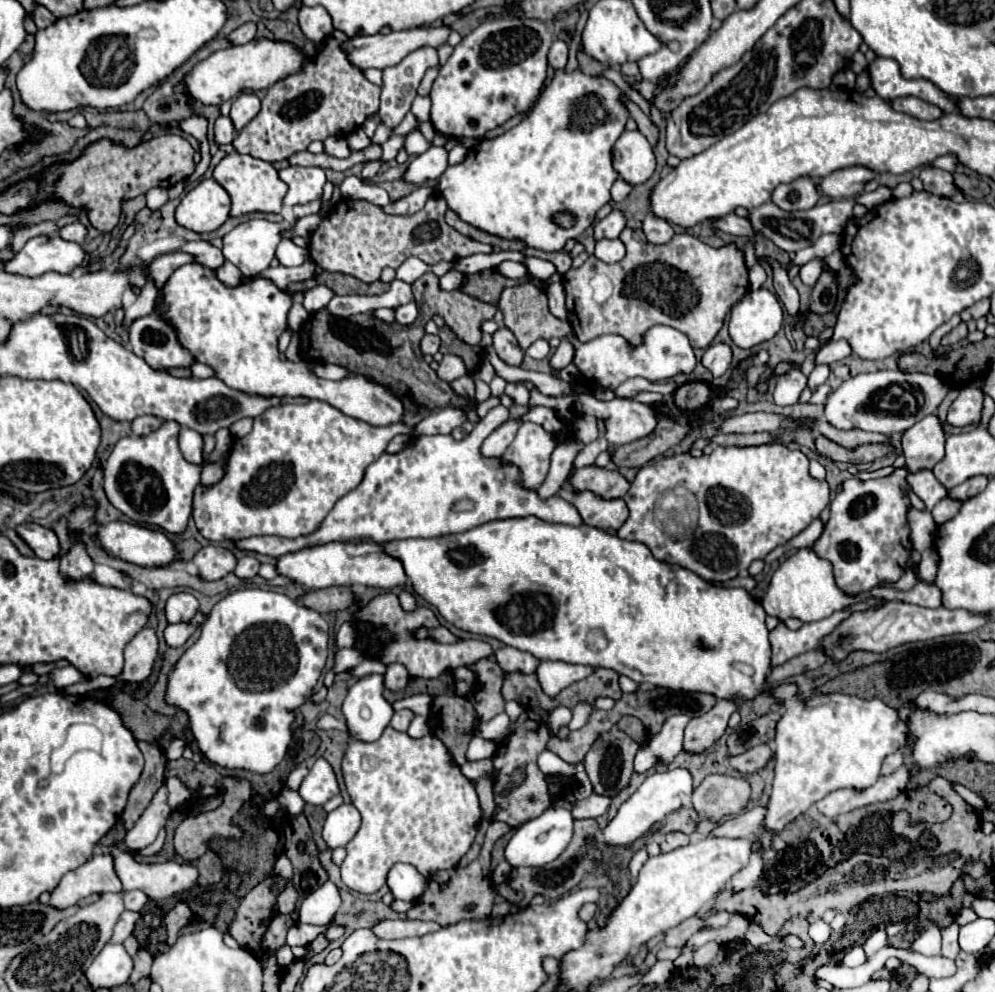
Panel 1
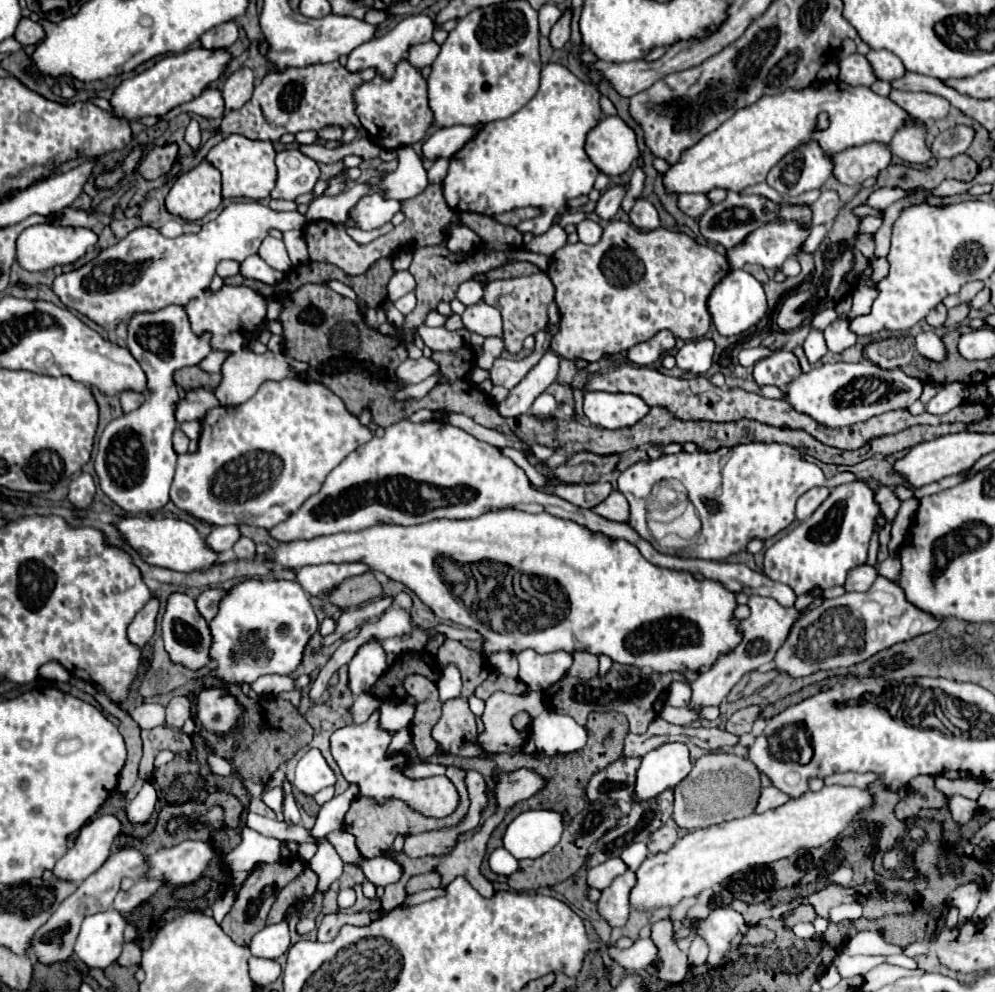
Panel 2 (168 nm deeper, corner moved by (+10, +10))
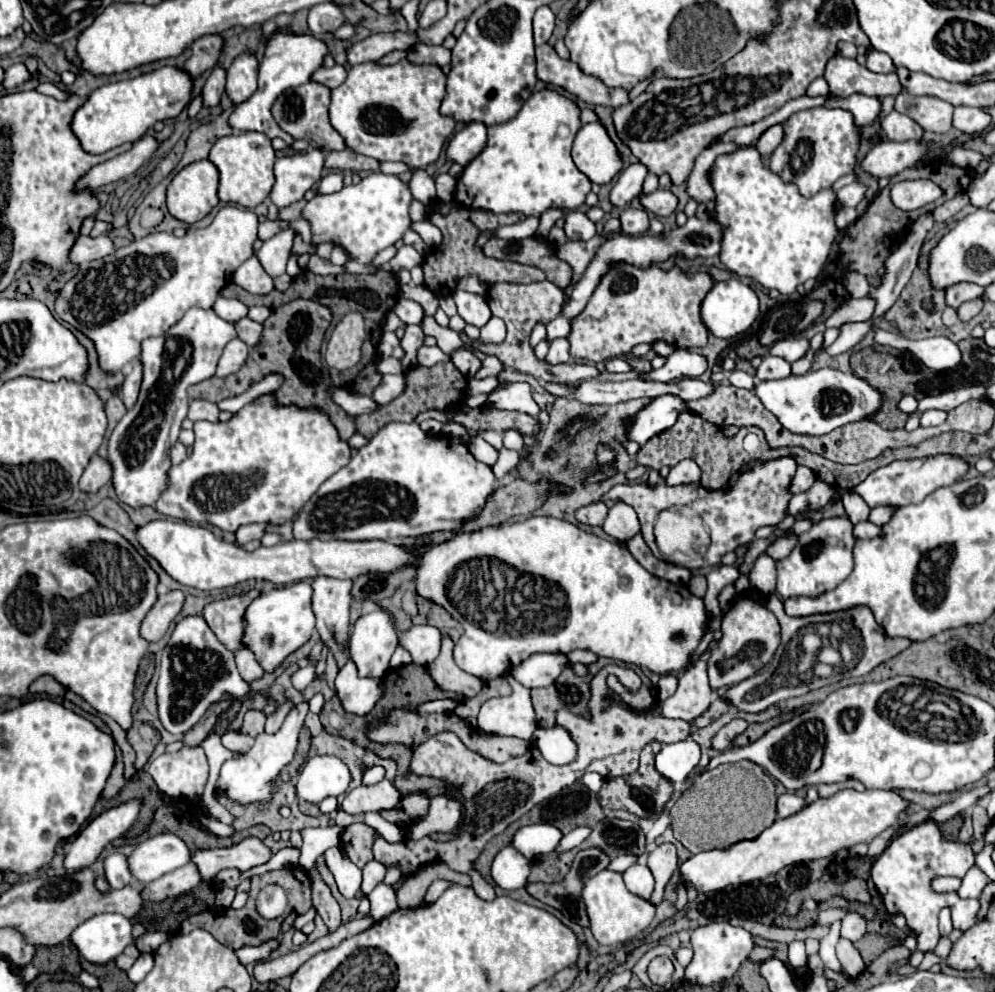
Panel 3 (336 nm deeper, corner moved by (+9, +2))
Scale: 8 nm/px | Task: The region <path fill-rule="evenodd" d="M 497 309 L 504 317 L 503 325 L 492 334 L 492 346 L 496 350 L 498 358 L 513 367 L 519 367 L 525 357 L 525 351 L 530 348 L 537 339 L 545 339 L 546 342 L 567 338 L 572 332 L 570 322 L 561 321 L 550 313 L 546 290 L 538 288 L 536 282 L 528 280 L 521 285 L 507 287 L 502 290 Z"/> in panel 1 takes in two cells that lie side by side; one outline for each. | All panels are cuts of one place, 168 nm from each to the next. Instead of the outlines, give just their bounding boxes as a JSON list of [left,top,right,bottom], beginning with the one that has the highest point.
[[497,280,572,352],[492,325,525,367]]

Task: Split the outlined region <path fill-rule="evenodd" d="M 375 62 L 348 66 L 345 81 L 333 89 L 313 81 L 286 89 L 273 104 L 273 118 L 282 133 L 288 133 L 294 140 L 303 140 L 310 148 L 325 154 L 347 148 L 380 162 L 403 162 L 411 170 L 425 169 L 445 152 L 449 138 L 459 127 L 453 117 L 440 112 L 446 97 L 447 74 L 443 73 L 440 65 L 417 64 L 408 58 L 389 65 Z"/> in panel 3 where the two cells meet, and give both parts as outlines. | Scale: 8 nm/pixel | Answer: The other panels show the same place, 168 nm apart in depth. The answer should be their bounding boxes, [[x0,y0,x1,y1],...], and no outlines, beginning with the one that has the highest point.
[[329,58,459,170],[272,81,345,154]]

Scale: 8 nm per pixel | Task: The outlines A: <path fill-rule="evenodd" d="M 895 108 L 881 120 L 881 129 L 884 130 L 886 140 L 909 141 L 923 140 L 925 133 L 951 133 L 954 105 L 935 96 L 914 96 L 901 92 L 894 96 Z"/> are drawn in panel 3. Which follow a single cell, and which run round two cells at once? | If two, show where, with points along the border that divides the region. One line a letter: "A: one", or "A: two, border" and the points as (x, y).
A: two, border (893, 110), (910, 116), (925, 132)

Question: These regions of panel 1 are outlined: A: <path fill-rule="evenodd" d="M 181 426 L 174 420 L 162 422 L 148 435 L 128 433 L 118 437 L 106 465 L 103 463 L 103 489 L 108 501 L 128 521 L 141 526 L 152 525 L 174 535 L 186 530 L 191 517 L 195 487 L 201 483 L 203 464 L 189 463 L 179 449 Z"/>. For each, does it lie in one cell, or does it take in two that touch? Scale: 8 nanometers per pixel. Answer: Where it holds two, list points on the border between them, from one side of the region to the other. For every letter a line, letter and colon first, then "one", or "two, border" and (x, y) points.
A: one

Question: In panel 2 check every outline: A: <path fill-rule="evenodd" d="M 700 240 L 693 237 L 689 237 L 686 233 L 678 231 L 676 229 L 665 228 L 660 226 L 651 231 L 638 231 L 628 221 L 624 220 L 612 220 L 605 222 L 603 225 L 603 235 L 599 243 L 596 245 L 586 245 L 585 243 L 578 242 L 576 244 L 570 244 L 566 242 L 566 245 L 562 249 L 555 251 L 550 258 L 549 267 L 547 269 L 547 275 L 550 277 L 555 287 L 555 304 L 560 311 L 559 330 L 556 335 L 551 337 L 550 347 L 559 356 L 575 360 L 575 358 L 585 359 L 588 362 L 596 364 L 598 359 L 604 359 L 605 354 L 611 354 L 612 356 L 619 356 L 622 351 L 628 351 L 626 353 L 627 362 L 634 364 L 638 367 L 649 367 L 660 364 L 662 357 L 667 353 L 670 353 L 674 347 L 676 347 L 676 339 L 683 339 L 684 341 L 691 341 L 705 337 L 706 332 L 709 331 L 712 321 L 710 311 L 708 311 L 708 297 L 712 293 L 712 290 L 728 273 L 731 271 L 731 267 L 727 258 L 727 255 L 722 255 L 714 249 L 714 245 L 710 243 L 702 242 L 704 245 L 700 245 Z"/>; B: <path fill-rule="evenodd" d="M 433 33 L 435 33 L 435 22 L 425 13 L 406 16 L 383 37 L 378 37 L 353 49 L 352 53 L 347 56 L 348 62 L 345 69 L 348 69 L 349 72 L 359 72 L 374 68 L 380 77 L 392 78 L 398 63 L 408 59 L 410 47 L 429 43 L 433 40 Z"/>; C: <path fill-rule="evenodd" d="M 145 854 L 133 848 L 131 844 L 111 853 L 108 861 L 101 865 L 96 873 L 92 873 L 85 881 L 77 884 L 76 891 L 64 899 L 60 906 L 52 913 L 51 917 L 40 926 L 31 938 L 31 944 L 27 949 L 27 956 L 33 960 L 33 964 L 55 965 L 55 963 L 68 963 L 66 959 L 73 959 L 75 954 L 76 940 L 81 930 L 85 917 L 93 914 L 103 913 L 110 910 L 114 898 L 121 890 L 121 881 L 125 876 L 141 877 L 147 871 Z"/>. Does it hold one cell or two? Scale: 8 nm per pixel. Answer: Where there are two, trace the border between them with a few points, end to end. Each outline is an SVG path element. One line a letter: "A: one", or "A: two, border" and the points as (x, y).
A: two, border (676, 338), (670, 331), (663, 328), (646, 340), (642, 340), (626, 350)
B: one
C: one

